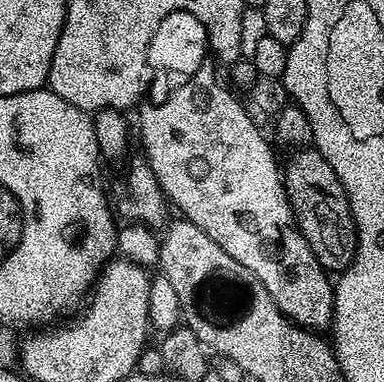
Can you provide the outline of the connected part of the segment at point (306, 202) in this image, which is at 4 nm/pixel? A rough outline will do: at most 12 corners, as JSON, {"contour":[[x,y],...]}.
{"contour":[[315,148],[284,163],[301,235],[326,271],[353,263],[357,225]]}

